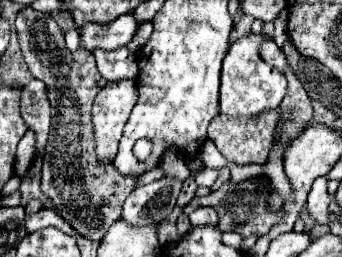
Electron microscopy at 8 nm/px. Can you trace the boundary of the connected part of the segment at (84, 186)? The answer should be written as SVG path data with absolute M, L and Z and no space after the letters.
M16 26L16 32L26 64L32 76L40 78L46 84L48 100L52 104L52 132L48 136L44 152L40 190L82 238L102 240L112 222L120 218L122 204L140 178L120 174L112 162L100 162L96 154L92 104L96 94L106 86L108 80L100 76L94 56L88 50L78 48L76 52L66 52L62 30L30 30L28 26Z

